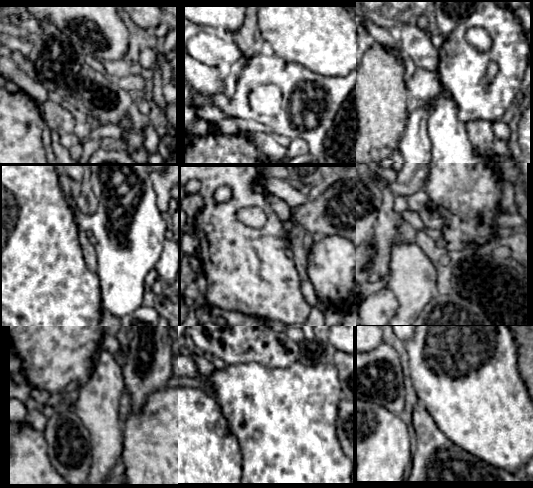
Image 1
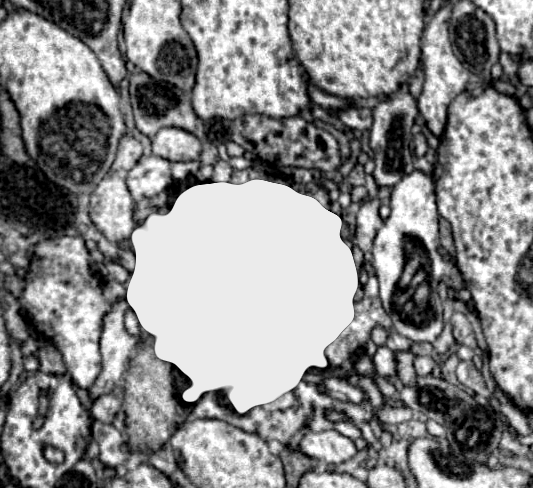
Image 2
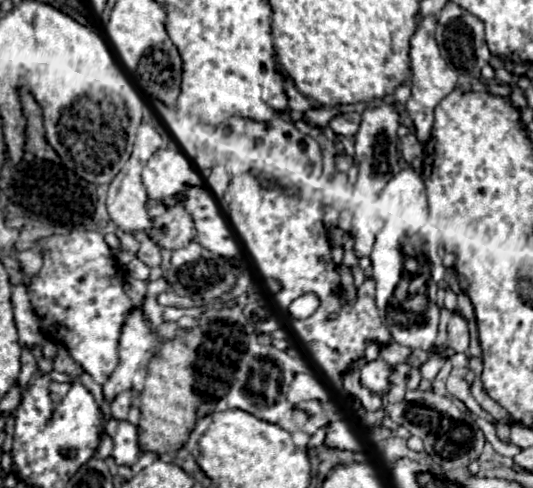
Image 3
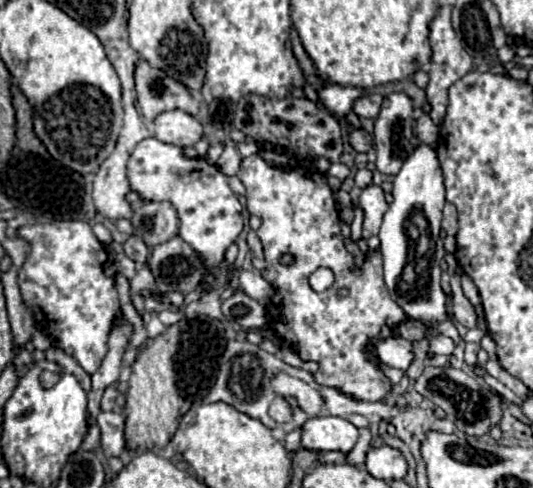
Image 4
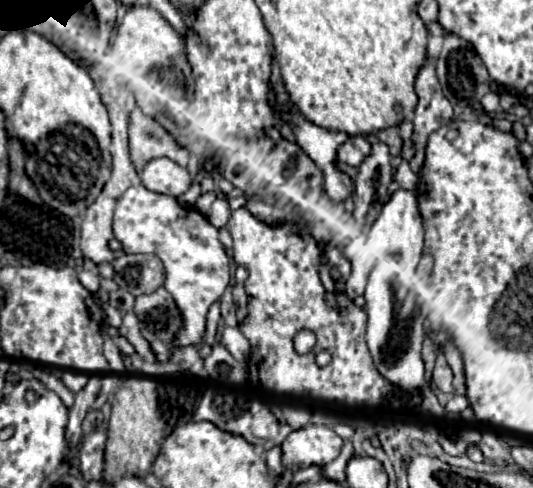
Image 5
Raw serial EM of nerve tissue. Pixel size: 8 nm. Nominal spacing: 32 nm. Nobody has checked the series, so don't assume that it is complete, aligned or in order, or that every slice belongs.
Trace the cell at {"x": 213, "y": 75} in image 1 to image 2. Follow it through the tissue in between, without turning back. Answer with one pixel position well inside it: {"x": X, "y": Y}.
{"x": 347, "y": 429}

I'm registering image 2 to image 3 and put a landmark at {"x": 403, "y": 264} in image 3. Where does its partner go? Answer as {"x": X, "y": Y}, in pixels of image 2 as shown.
{"x": 404, "y": 260}

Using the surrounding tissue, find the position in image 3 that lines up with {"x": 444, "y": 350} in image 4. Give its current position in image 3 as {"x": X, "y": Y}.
{"x": 430, "y": 375}

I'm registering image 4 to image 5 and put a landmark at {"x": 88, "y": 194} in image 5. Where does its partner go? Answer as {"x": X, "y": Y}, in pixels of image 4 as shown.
{"x": 100, "y": 148}

